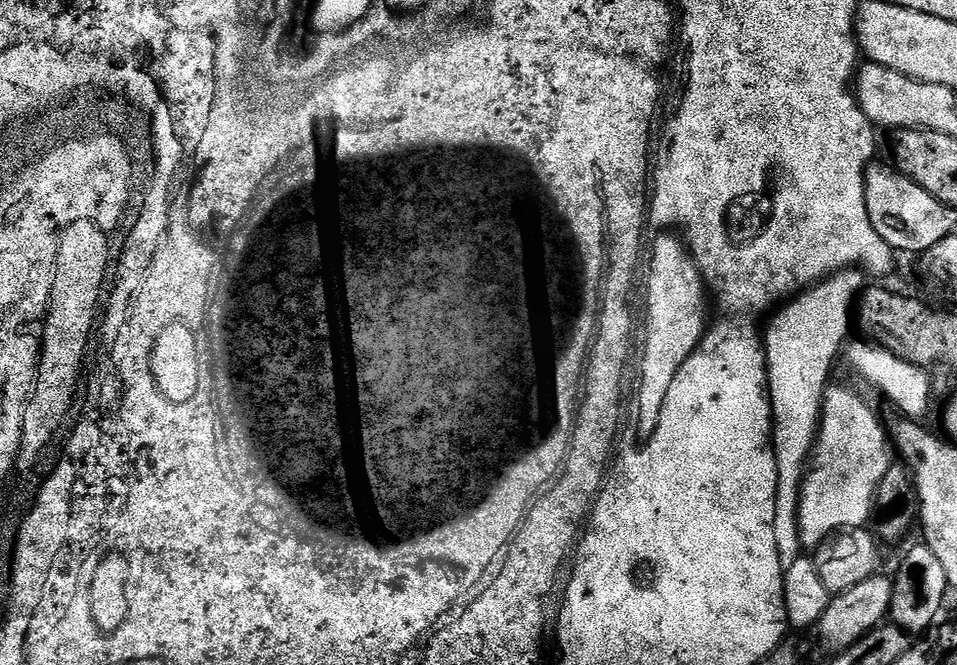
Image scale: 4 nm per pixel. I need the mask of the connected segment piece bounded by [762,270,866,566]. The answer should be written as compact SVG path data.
M836 272L828 279L803 289L779 309L780 313L777 311L771 317L773 320L768 324L768 332L766 328L762 336L764 350L768 353L768 390L772 397L772 449L778 462L774 538L778 541L780 561L786 566L802 556L800 490L820 430L824 394L830 387L828 375L848 336L848 323L853 323L850 309L866 287L865 273L861 272Z

